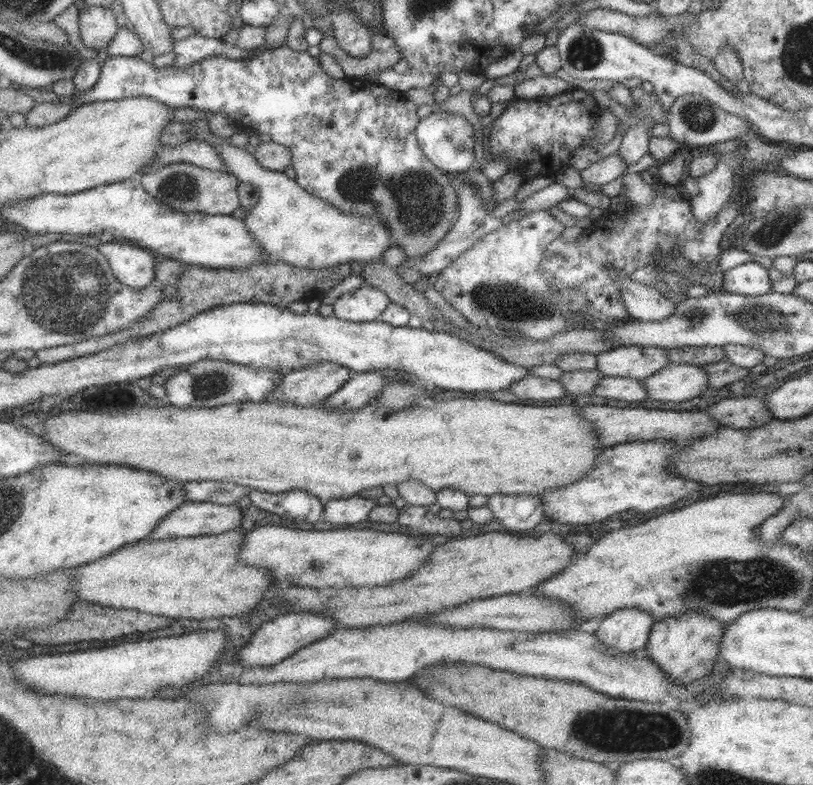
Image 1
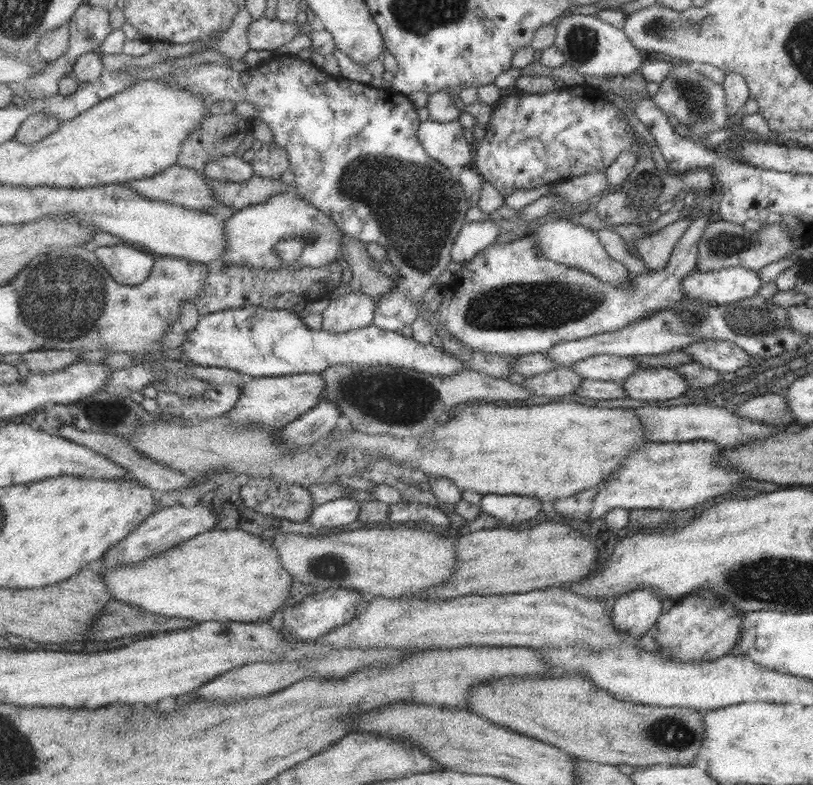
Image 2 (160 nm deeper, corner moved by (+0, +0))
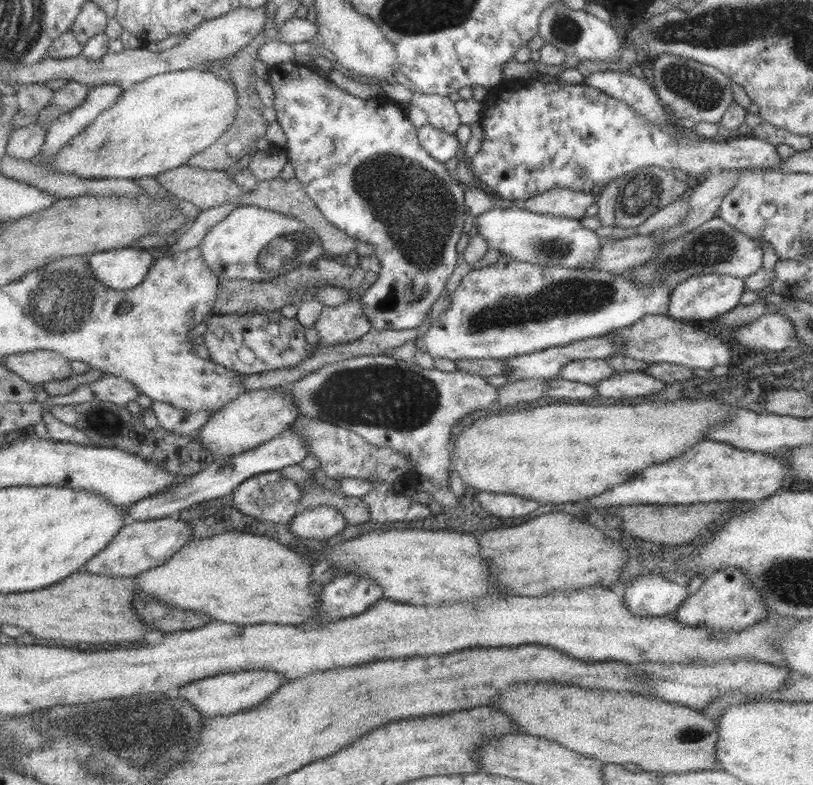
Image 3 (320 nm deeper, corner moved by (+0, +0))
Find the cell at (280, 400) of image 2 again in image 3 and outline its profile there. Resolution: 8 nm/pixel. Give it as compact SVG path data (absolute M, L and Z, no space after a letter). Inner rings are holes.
M285 384L265 390L248 391L223 410L212 414L199 432L202 447L214 457L239 455L260 448L273 438L283 435L299 416L300 410L292 396L286 392Z

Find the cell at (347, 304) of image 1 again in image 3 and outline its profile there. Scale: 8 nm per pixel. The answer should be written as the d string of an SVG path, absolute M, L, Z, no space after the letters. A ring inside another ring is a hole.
M351 300L339 306L327 306L314 328L322 344L331 346L355 342L372 330L372 321L365 314L360 300Z

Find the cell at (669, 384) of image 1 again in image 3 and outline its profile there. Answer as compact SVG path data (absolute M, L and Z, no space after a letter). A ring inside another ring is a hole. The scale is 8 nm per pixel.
M644 371L613 372L607 378L594 384L593 398L620 398L627 401L647 398L662 390L664 385L665 382L645 374Z

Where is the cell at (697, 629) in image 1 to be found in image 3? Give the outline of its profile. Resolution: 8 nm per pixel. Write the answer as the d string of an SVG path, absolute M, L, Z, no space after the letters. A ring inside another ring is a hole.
M723 567L705 578L700 588L689 595L674 613L679 623L689 627L703 627L714 633L734 633L762 620L768 608L754 586L745 580L737 567Z

